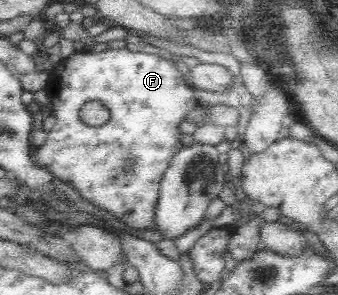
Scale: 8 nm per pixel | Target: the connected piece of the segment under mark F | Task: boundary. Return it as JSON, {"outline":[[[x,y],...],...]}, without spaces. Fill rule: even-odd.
{"outline":[[[129,48],[111,49],[100,52],[88,52],[88,51],[76,51],[69,58],[60,61],[53,73],[49,76],[45,91],[48,93],[49,101],[51,103],[51,111],[54,117],[56,117],[56,123],[53,125],[50,131],[48,131],[48,137],[44,145],[40,146],[38,151],[34,155],[35,163],[48,170],[53,177],[70,185],[74,191],[78,191],[78,195],[82,199],[86,199],[88,203],[92,203],[104,211],[110,213],[112,219],[123,223],[130,229],[154,229],[155,227],[155,211],[159,200],[160,183],[164,171],[172,161],[172,157],[176,155],[176,151],[180,149],[180,130],[178,130],[178,123],[184,121],[184,117],[187,113],[190,113],[194,108],[199,105],[199,101],[194,96],[194,88],[187,82],[186,75],[178,71],[172,62],[175,60],[168,60],[160,57],[158,54],[146,53],[142,51],[132,51]],[[89,101],[100,101],[104,104],[104,107],[108,109],[109,118],[104,125],[100,127],[90,127],[86,125],[81,119],[78,113],[84,103]]]}

